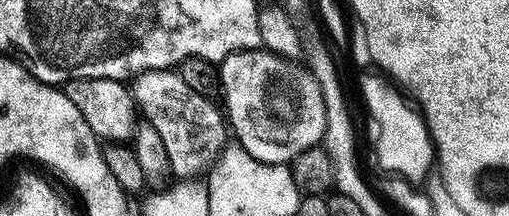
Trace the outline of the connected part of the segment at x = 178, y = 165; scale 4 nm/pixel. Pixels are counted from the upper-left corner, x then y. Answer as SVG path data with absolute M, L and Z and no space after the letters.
M171 68L146 70L144 74L135 75L129 89L131 97L135 99L138 113L142 117L143 114L147 117L148 124L155 129L155 134L159 137L160 144L163 145L162 153L166 157L170 173L175 173L176 179L179 180L199 180L219 161L220 154L229 142L229 126L220 107L218 110L205 95L198 94L181 75L175 73L179 72Z

